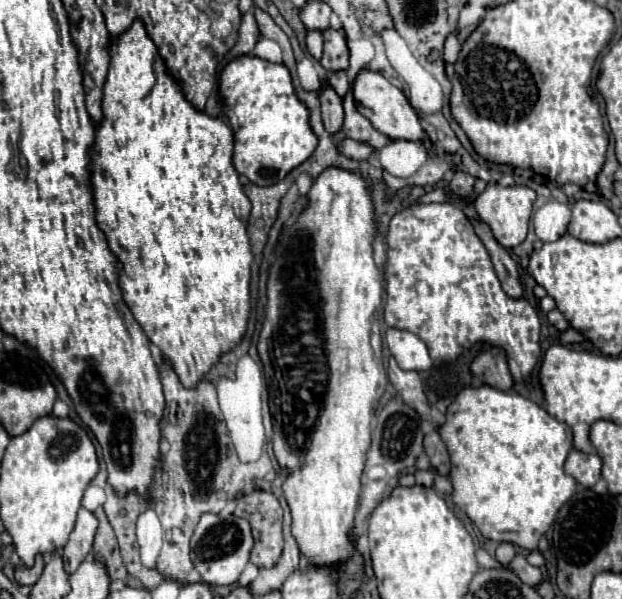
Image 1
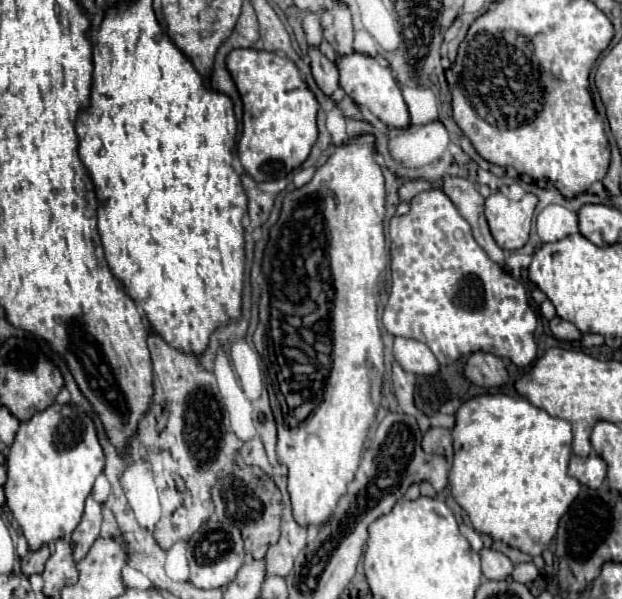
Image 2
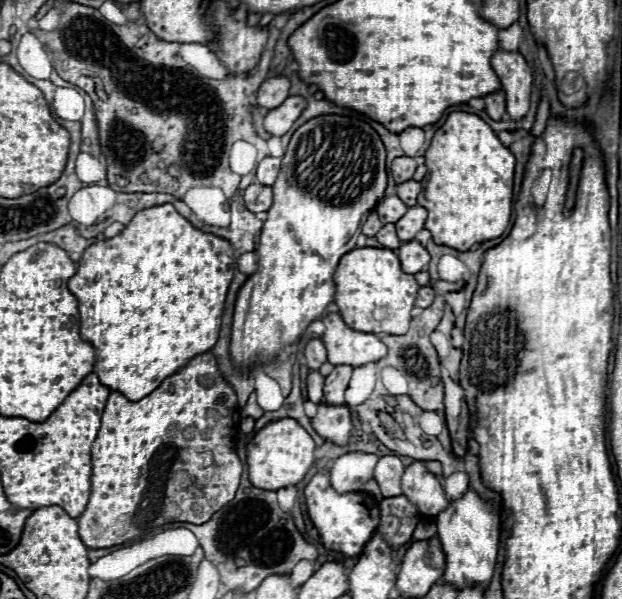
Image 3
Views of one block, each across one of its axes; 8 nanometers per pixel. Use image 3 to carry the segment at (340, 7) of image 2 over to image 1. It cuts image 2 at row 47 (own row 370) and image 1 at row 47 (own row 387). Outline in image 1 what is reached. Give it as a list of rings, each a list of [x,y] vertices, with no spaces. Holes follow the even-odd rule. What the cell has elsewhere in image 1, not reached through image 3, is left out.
[[[326,28],[322,32],[324,36],[324,56],[320,60],[320,64],[328,70],[340,70],[340,68],[348,68],[348,46],[346,46],[346,38],[342,36],[340,30],[336,28]]]

